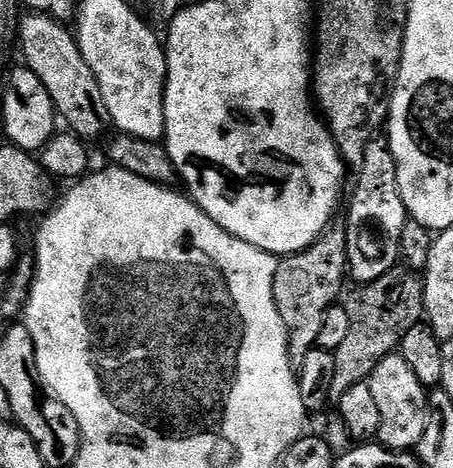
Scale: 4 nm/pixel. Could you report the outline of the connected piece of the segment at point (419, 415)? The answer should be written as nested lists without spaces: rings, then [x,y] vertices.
[[[398,352],[390,353],[388,357],[381,359],[381,363],[377,363],[377,367],[370,375],[369,384],[373,391],[373,400],[377,402],[377,411],[381,411],[378,444],[387,449],[414,450],[418,446],[421,435],[425,435],[425,427],[427,426],[427,409],[425,406],[429,401],[428,390],[417,379],[417,375],[413,375],[409,363],[405,363],[405,359]]]

